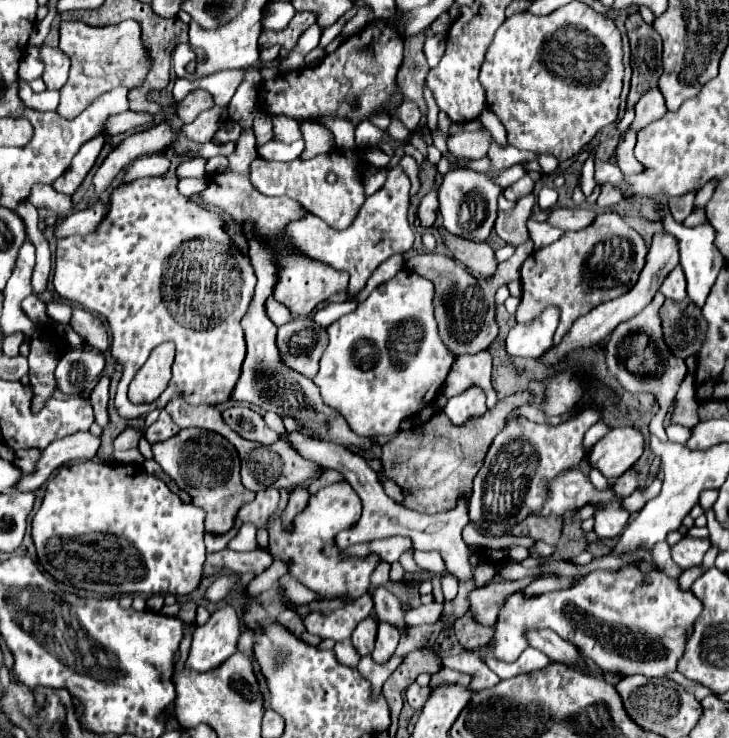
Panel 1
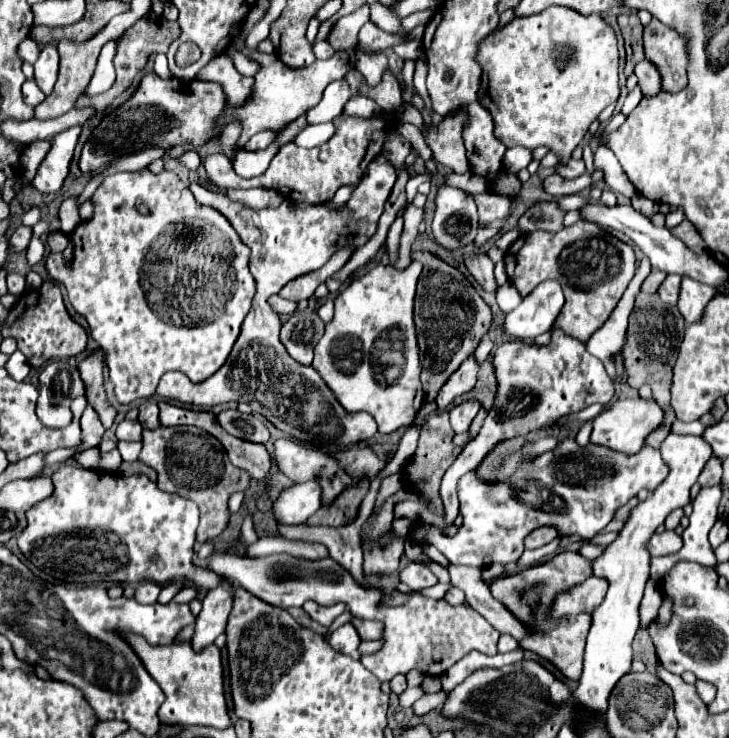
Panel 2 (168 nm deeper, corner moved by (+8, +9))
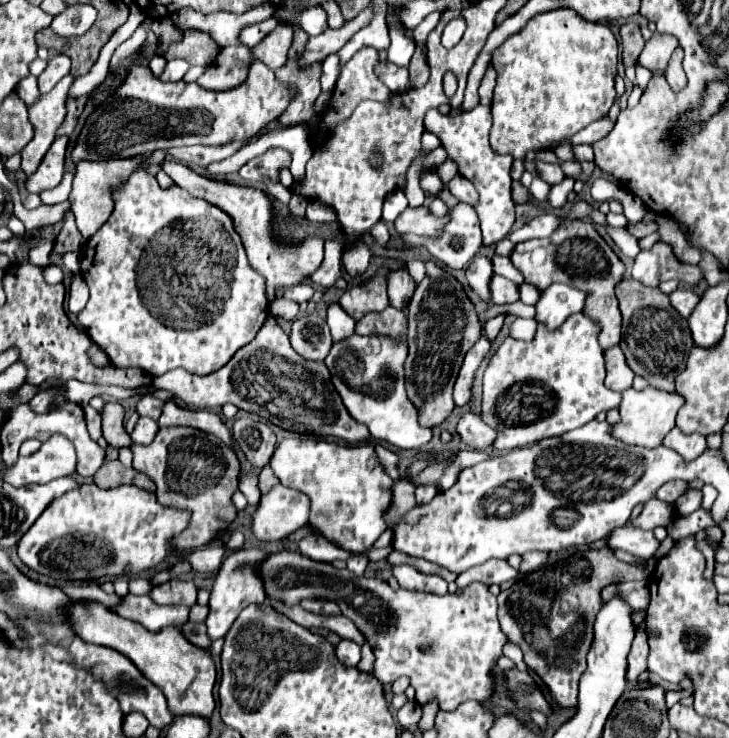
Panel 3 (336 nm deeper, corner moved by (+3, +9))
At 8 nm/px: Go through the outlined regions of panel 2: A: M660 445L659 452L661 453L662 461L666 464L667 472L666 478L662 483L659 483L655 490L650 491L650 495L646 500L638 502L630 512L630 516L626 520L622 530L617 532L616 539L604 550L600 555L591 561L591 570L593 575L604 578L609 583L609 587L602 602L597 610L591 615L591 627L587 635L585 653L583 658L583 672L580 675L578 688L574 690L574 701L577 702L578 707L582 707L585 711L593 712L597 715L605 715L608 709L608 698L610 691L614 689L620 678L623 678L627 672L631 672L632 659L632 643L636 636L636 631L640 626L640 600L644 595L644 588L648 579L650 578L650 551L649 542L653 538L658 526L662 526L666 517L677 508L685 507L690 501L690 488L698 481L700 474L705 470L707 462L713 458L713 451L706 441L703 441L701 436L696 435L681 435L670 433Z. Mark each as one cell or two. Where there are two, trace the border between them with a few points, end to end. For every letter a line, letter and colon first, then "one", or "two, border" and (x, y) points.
A: one

